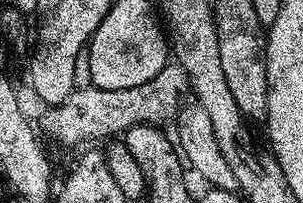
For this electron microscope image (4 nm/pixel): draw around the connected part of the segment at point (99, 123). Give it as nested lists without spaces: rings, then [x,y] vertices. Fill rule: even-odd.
[[[168,64],[153,80],[148,80],[139,87],[104,91],[103,88],[89,84],[85,88],[86,90],[74,89],[62,103],[45,110],[45,119],[42,120],[40,129],[45,129],[55,141],[62,142],[65,146],[77,146],[80,142],[93,144],[96,143],[93,142],[96,138],[109,140],[124,135],[132,126],[172,123],[183,105],[181,97],[189,90],[189,78],[181,66]]]

